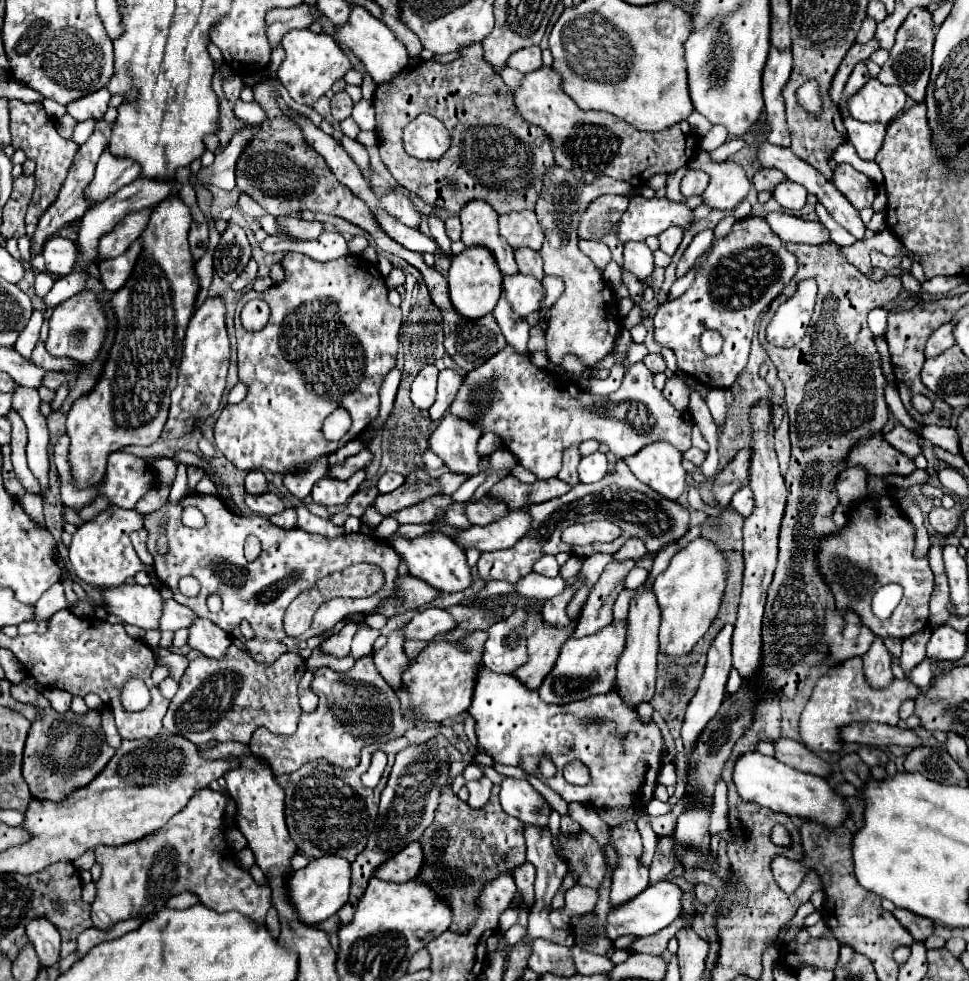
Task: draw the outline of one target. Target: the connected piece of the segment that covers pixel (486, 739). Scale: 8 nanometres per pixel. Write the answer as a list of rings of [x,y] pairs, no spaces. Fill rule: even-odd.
[[[480,666],[478,672],[480,674],[476,676],[474,698],[472,698],[472,704],[468,710],[470,716],[476,720],[478,752],[492,756],[494,762],[498,762],[498,764],[518,766],[538,778],[544,778],[538,770],[538,758],[542,754],[548,754],[554,760],[558,772],[554,778],[544,778],[544,780],[566,802],[582,802],[592,808],[614,808],[614,806],[644,808],[652,800],[658,770],[662,766],[660,758],[662,758],[662,752],[666,750],[666,746],[664,746],[658,726],[654,722],[642,724],[638,718],[638,712],[630,710],[616,692],[590,696],[590,698],[584,698],[584,700],[578,700],[578,702],[572,702],[566,706],[546,704],[540,700],[538,690],[528,690],[516,676],[494,674],[494,672],[486,670],[484,666]],[[608,738],[614,740],[612,744],[618,744],[616,750],[608,750]],[[572,760],[582,760],[590,768],[592,780],[586,786],[574,786],[562,778],[562,768]]]

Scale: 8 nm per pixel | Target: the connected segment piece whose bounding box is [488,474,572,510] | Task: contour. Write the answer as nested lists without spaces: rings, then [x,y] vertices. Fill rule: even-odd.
[[[509,474],[490,488],[488,496],[504,502],[510,510],[518,510],[518,508],[524,508],[530,504],[548,502],[552,498],[566,494],[568,490],[572,490],[572,486],[568,486],[566,482],[562,482],[558,478],[538,480],[536,484],[525,484]]]

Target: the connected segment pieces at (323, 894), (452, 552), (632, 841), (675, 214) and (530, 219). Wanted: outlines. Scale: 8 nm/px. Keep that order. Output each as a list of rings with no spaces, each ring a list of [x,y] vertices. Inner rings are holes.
[[[322,856],[316,860],[310,860],[310,864],[302,870],[296,870],[290,874],[288,880],[288,894],[290,902],[296,908],[302,922],[318,924],[332,914],[336,914],[348,900],[350,894],[350,862],[342,856]]]
[[[392,534],[386,540],[408,562],[410,574],[424,580],[434,590],[438,590],[442,594],[452,594],[452,592],[462,592],[462,590],[470,588],[472,572],[470,572],[470,566],[466,564],[464,548],[458,546],[454,540],[450,540],[448,536],[444,536],[444,534],[422,534],[414,540],[404,540],[404,538]]]
[[[624,822],[620,826],[610,828],[610,842],[608,844],[618,854],[618,862],[616,862],[616,868],[612,874],[612,894],[610,894],[612,906],[618,906],[618,904],[632,900],[636,894],[640,894],[648,886],[648,868],[640,864],[640,856],[642,856],[644,848],[642,848],[642,838],[640,838],[636,824]]]
[[[636,196],[630,200],[630,206],[618,224],[618,238],[622,242],[646,240],[648,236],[662,234],[670,226],[690,230],[692,222],[692,208],[682,202]]]
[[[532,210],[522,212],[510,212],[498,216],[500,234],[508,240],[512,248],[516,246],[528,246],[532,250],[540,250],[542,246],[542,228],[536,220],[536,214]]]

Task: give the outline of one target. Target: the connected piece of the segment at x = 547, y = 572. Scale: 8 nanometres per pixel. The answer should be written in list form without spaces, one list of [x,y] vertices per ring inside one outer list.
[[[542,556],[542,558],[534,564],[534,572],[542,574],[542,576],[548,576],[548,578],[554,578],[554,576],[560,572],[560,566],[556,564],[556,558],[554,558],[554,556]]]

